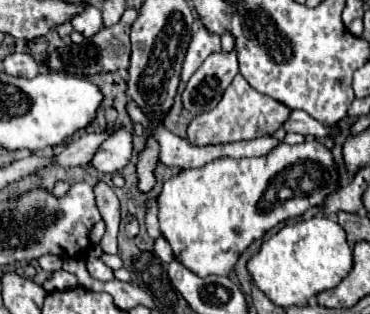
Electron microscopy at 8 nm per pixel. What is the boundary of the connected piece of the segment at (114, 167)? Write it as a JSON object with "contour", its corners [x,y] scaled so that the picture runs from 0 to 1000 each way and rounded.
{"contour":[[[316,411],[278,449],[278,468],[268,468],[241,525],[278,551],[316,551],[349,519],[354,487],[359,487],[354,424],[338,411]]]}

